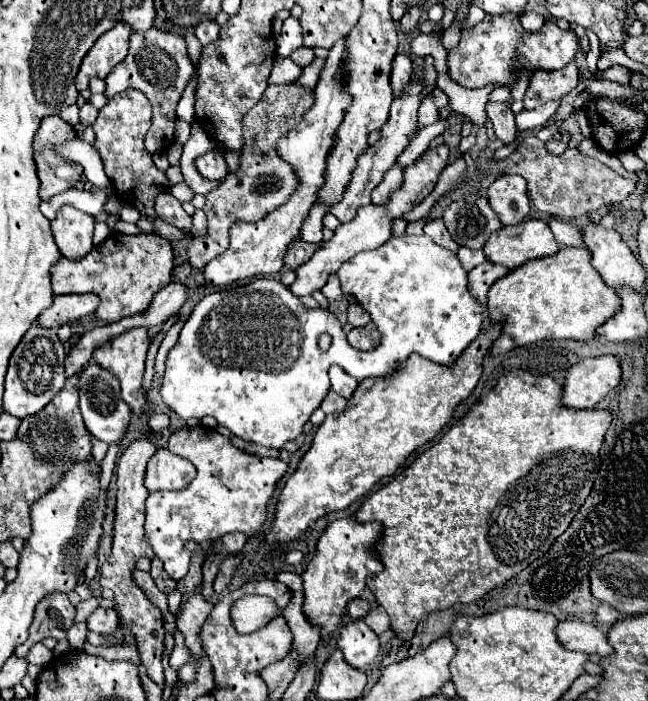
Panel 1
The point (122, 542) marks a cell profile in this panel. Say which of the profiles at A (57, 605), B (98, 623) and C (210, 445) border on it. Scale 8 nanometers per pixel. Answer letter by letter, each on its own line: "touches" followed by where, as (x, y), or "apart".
A: apart
B: touches (116, 616)
C: touches (143, 527)

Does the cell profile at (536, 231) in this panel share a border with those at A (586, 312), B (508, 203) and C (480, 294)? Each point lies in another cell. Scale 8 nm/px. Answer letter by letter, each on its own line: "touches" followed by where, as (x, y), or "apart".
A: touches (535, 258)
B: touches (515, 223)
C: touches (499, 263)

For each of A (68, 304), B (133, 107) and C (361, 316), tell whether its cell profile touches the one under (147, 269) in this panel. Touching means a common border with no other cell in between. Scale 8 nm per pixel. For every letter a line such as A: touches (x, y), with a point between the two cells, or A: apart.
A: touches (83, 293)
B: touches (163, 237)
C: apart

